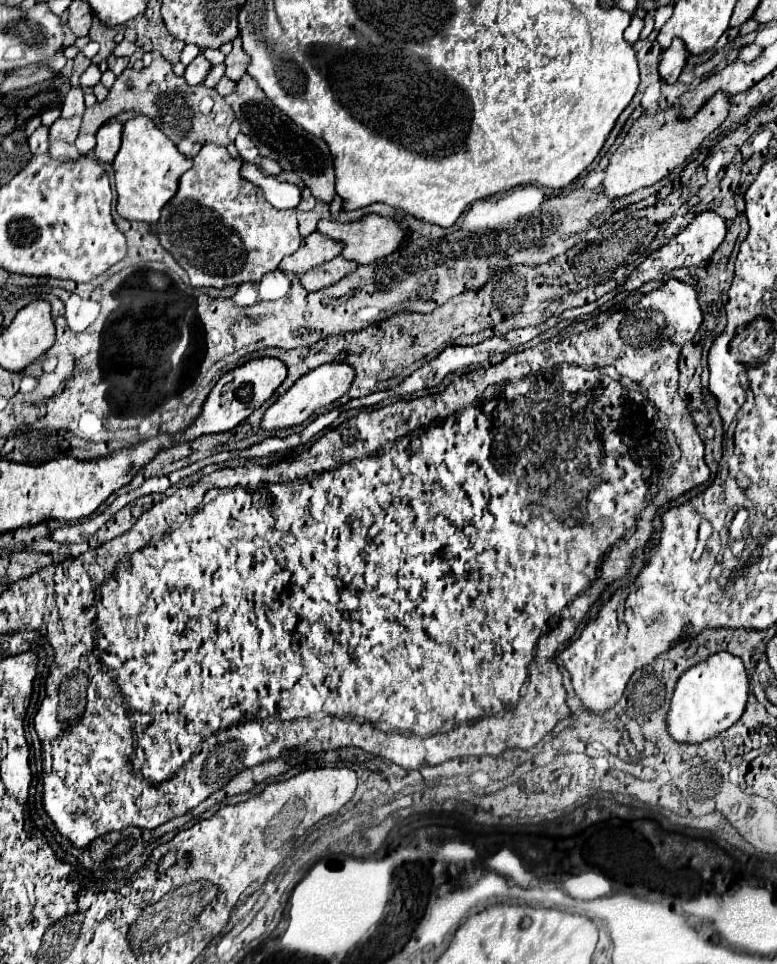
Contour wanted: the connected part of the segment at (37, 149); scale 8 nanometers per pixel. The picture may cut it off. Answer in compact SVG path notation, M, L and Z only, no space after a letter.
M39 126L31 136L29 136L29 150L33 156L37 154L47 154L47 146L49 146L49 128Z

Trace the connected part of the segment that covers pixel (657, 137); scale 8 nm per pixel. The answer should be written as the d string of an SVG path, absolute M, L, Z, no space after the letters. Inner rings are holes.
M717 92L701 110L687 122L677 120L675 110L663 110L657 114L643 114L627 132L625 140L619 144L619 148L609 158L609 166L605 170L605 180L601 182L601 192L607 198L623 198L639 188L651 186L663 178L667 178L679 164L683 164L697 148L699 144L721 126L721 122L727 118L729 98L721 92Z

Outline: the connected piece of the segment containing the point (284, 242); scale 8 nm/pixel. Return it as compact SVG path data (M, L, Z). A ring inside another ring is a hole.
M205 144L193 158L193 168L179 180L177 194L163 206L159 222L153 224L161 246L173 254L177 264L189 274L191 286L195 288L225 288L245 282L259 282L265 274L277 268L281 258L295 254L299 248L301 236L297 230L295 210L277 210L271 206L263 192L241 176L241 166L243 162L229 156L223 146Z

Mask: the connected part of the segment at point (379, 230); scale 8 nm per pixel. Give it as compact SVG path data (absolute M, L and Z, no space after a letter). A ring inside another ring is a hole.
M369 214L357 222L347 222L347 224L337 222L337 220L319 220L317 232L341 242L343 244L341 256L345 260L353 260L359 264L371 264L371 262L395 252L405 238L405 230L399 222L395 222L393 218L383 218L379 214Z

